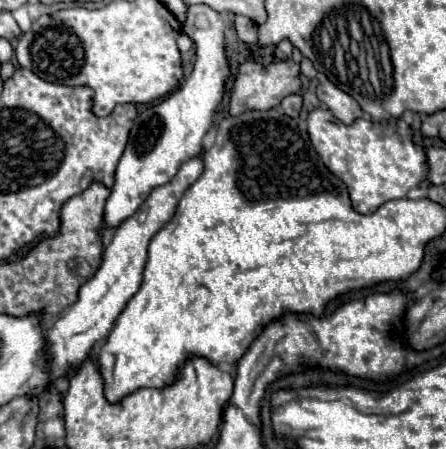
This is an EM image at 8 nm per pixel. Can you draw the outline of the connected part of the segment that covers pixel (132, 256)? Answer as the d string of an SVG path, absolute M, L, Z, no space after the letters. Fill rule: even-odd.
M201 158L187 160L169 184L153 188L153 192L149 194L149 198L143 202L141 208L115 230L109 246L103 252L103 262L101 262L99 270L95 272L95 276L83 284L83 288L79 290L79 298L69 308L69 312L65 316L61 316L47 330L49 350L53 354L51 380L65 374L67 368L71 368L75 372L75 368L87 358L87 354L99 342L103 342L105 336L109 336L109 332L113 330L113 320L117 320L117 316L123 312L125 304L133 298L133 294L141 286L141 276L143 276L145 262L147 262L149 240L163 224L167 224L171 220L183 192L201 176L201 172L203 172Z

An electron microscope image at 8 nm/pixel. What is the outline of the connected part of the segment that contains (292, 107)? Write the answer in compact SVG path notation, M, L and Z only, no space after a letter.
M289 94L285 96L285 100L281 100L281 108L287 116L297 116L299 110L301 110L301 96L299 94Z

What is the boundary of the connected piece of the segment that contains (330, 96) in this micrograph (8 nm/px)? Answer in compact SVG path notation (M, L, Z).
M331 82L319 84L317 86L317 98L333 112L333 116L337 120L341 120L343 124L351 124L355 118L363 116L361 106L343 90L339 90L337 86L333 86Z

